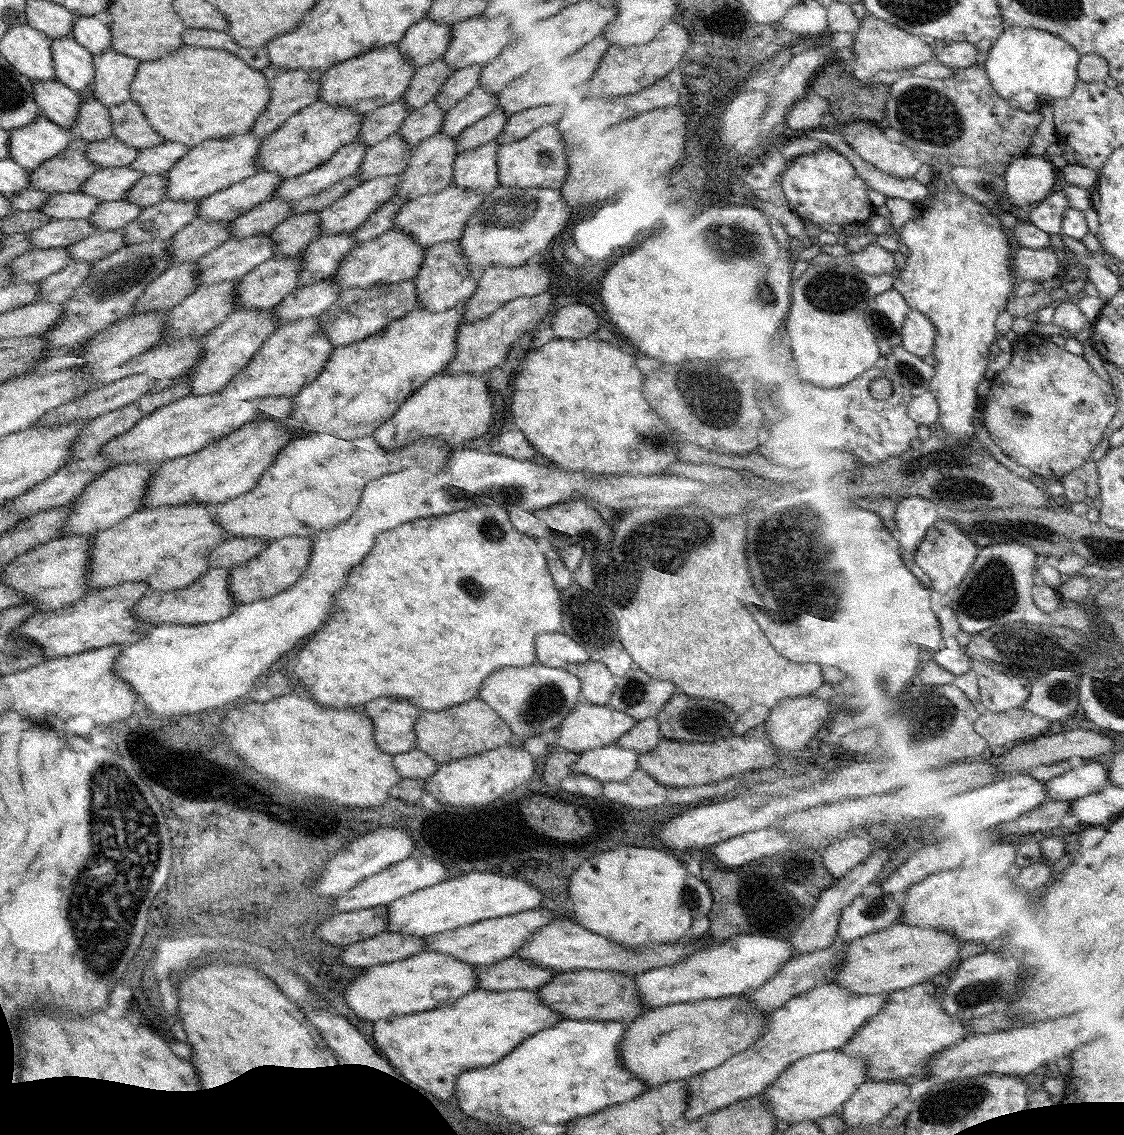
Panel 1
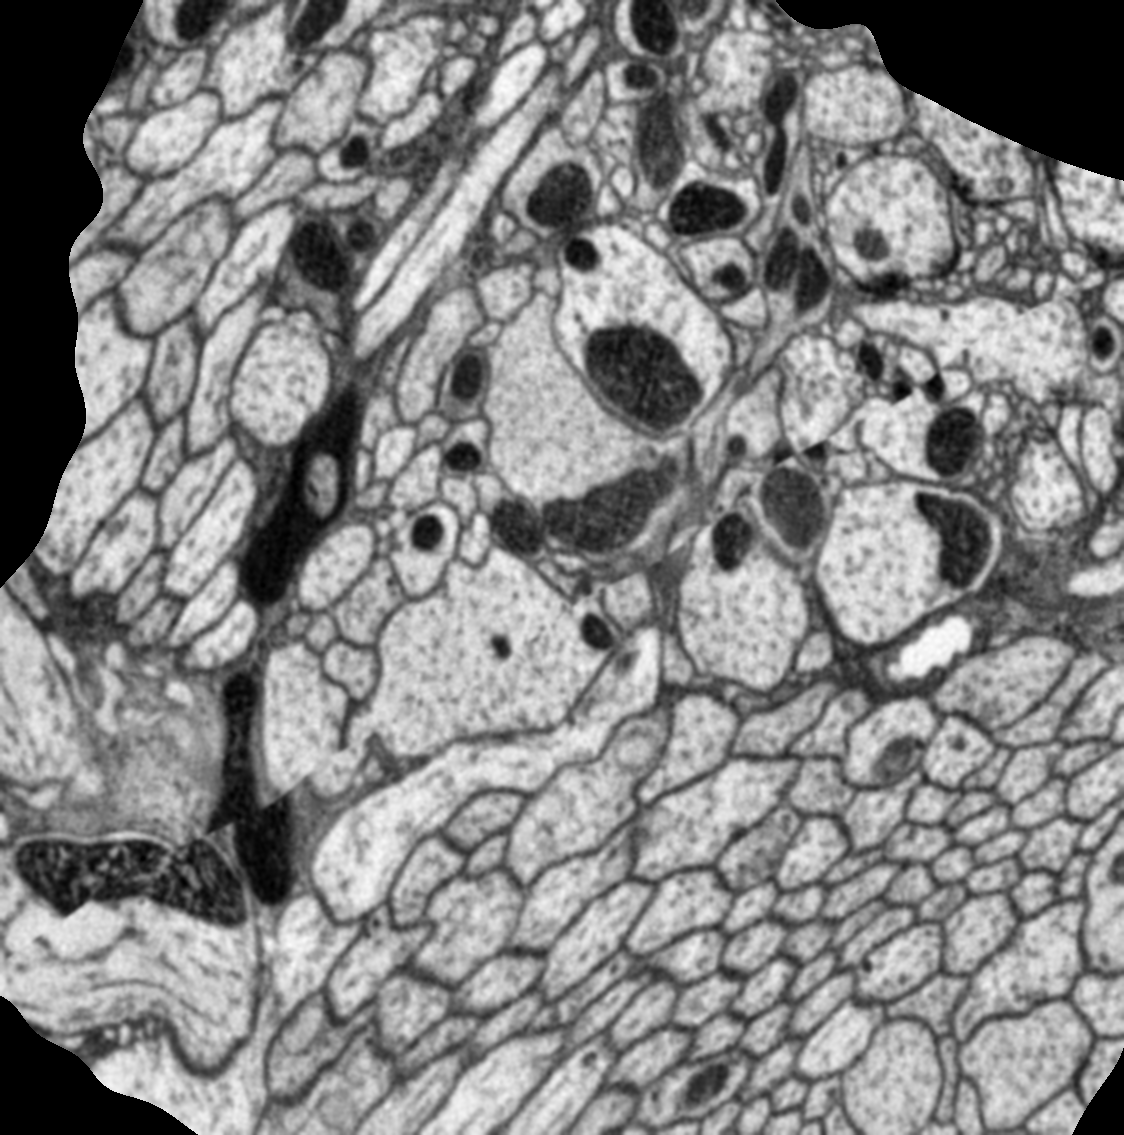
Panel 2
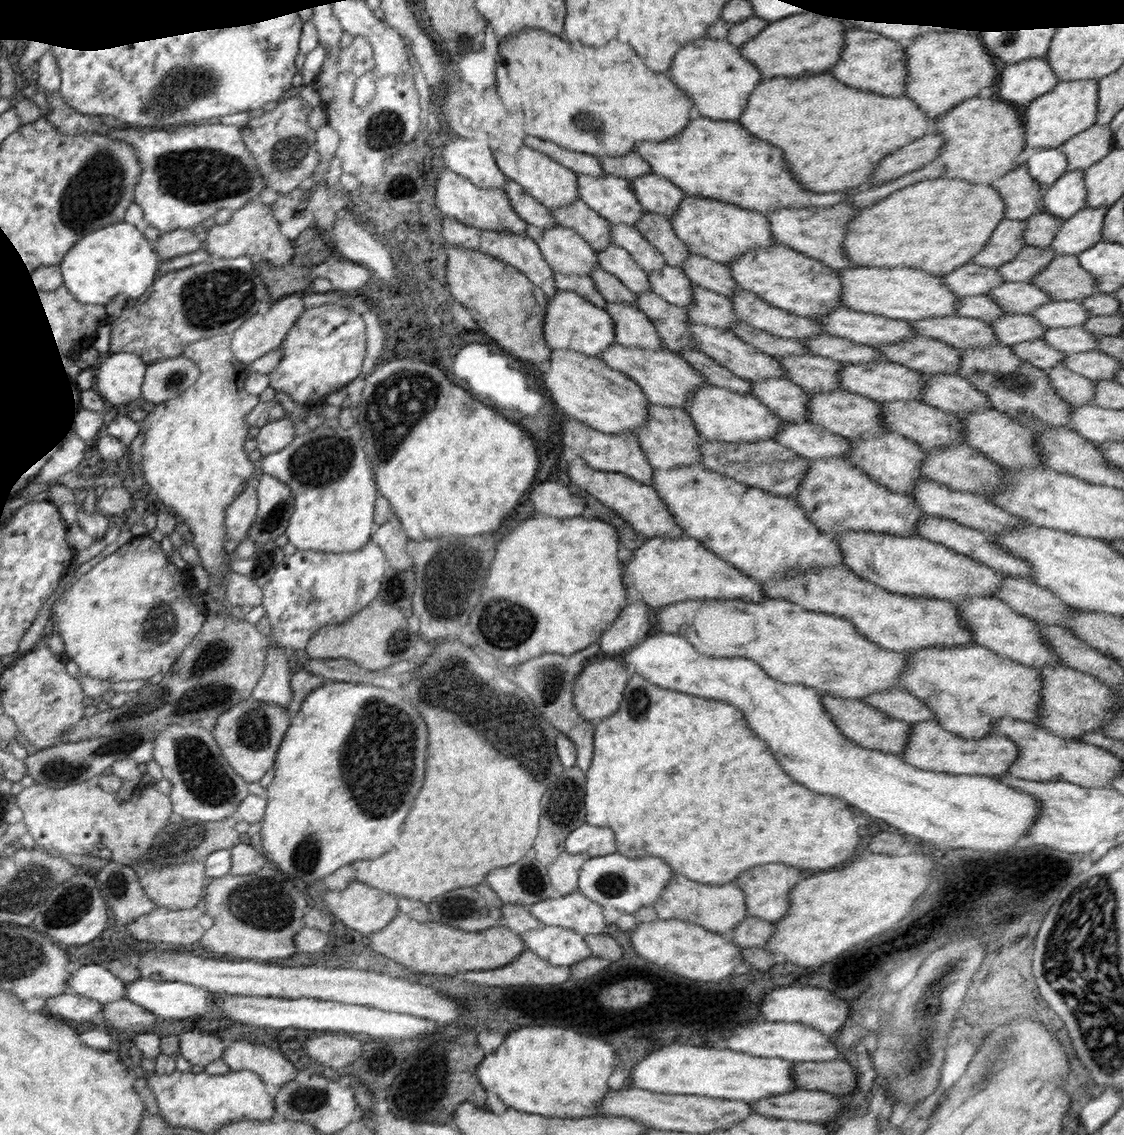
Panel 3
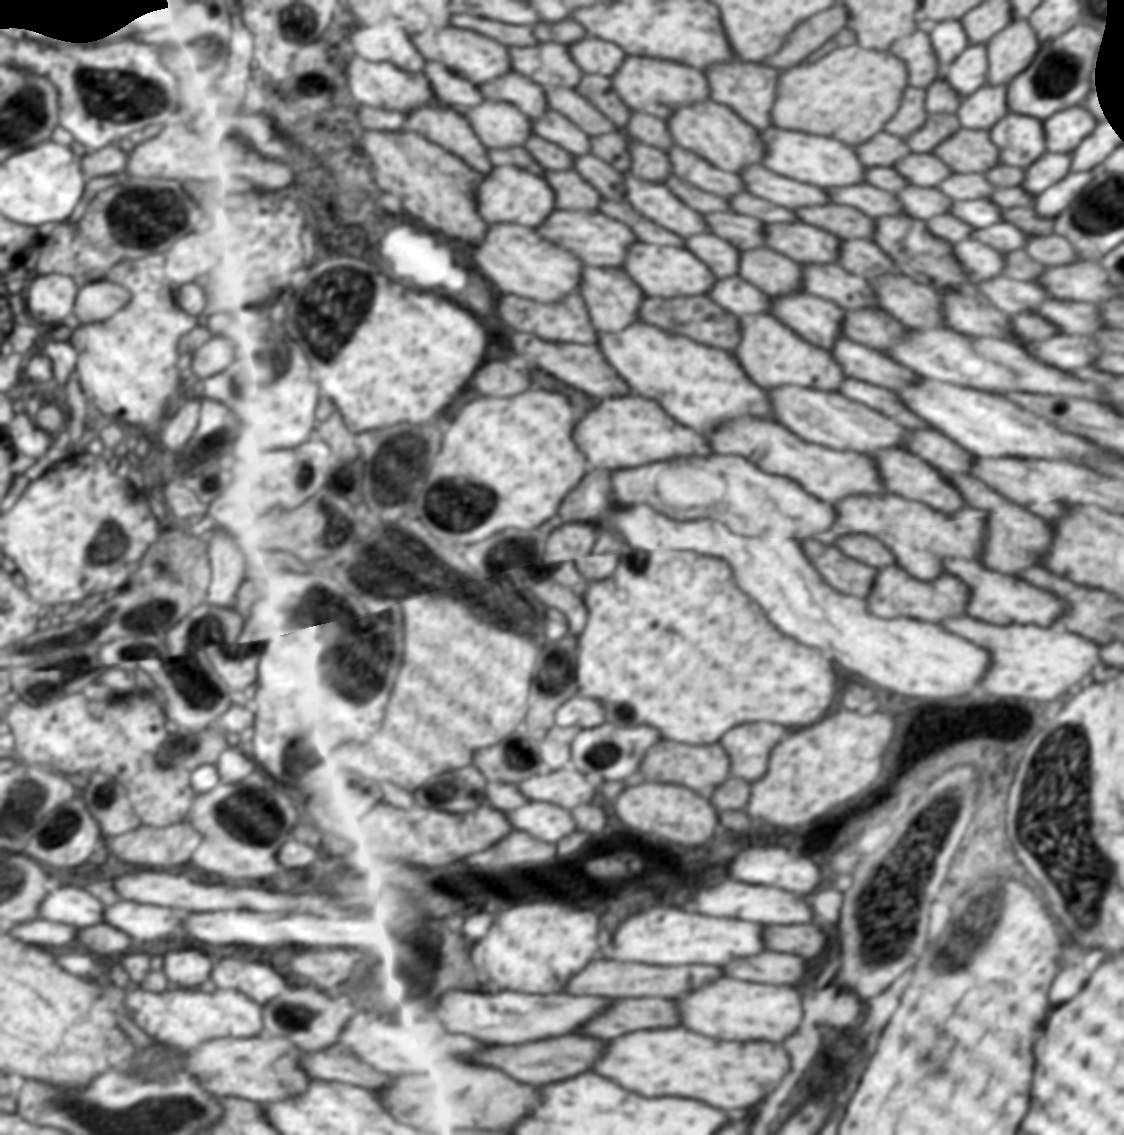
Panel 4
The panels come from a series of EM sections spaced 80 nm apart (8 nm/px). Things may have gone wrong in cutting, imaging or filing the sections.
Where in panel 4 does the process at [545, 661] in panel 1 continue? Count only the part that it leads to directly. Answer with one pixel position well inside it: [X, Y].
[587, 713]

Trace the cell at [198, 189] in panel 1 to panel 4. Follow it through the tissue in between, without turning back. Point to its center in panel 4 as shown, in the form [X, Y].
[825, 163]

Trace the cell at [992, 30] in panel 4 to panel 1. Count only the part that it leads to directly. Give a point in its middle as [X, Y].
[54, 21]

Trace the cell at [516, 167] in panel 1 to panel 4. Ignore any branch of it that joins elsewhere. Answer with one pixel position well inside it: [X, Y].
[510, 194]

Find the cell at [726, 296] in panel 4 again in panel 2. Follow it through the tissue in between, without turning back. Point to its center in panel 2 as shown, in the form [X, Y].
[750, 906]

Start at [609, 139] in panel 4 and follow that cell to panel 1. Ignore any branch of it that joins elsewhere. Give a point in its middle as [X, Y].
[424, 122]

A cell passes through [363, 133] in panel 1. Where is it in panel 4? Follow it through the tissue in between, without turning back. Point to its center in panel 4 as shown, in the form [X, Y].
[651, 130]

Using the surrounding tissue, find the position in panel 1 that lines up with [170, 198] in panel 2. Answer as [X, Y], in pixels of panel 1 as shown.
[770, 1060]

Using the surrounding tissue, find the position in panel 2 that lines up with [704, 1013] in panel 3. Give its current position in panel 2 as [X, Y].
[278, 543]

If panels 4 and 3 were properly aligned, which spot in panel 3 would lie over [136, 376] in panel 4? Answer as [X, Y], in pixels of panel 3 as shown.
[195, 457]

